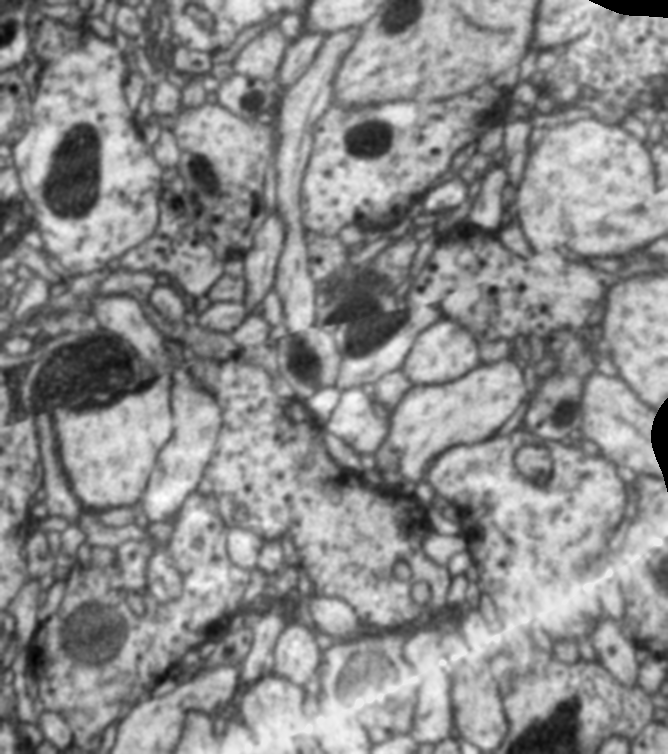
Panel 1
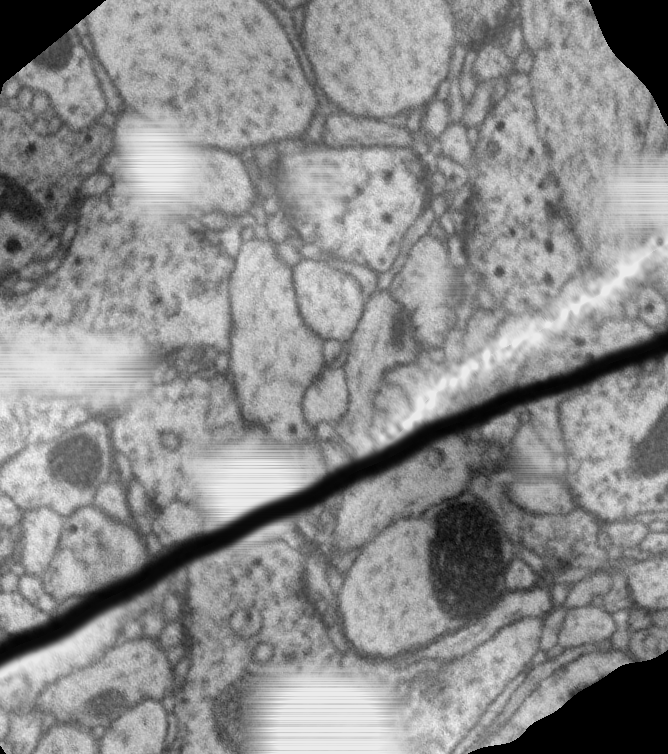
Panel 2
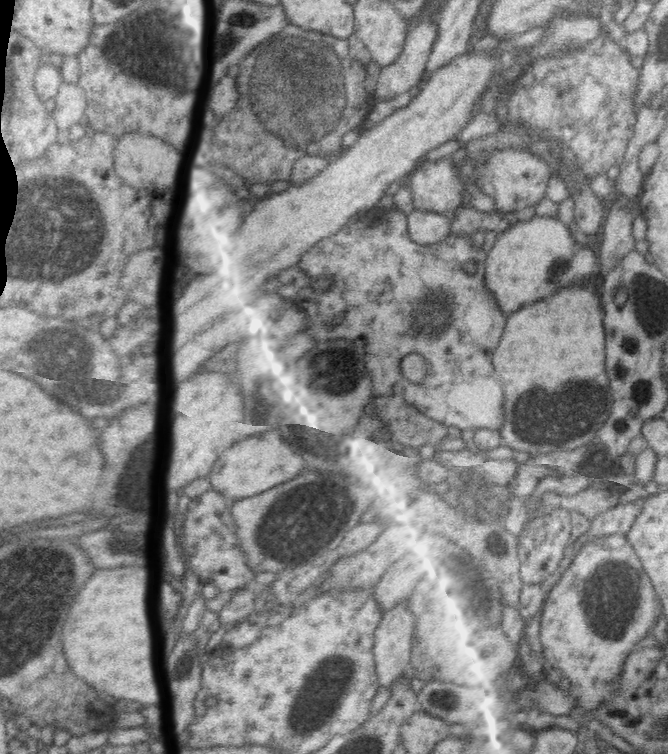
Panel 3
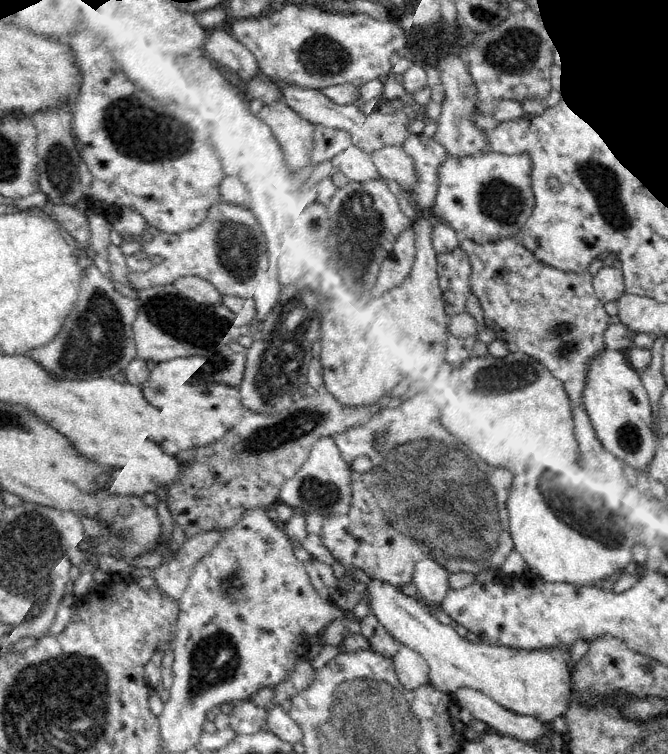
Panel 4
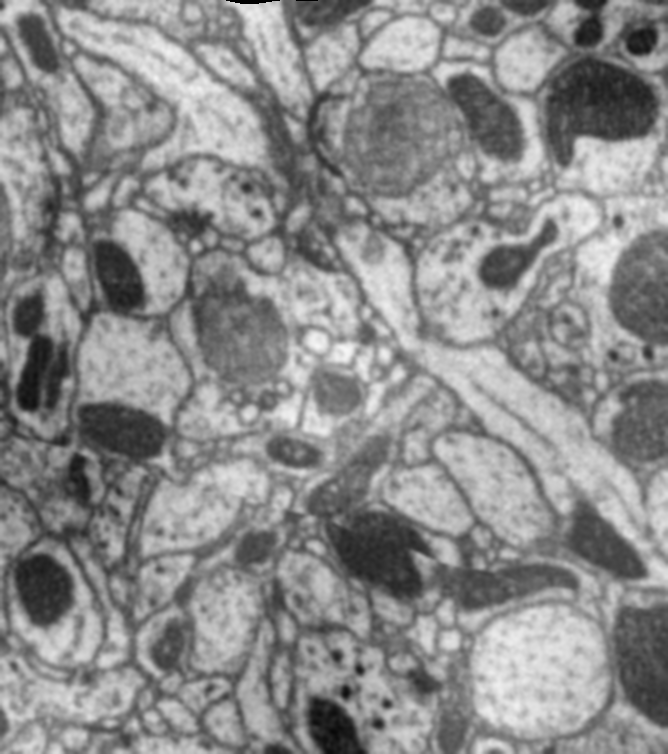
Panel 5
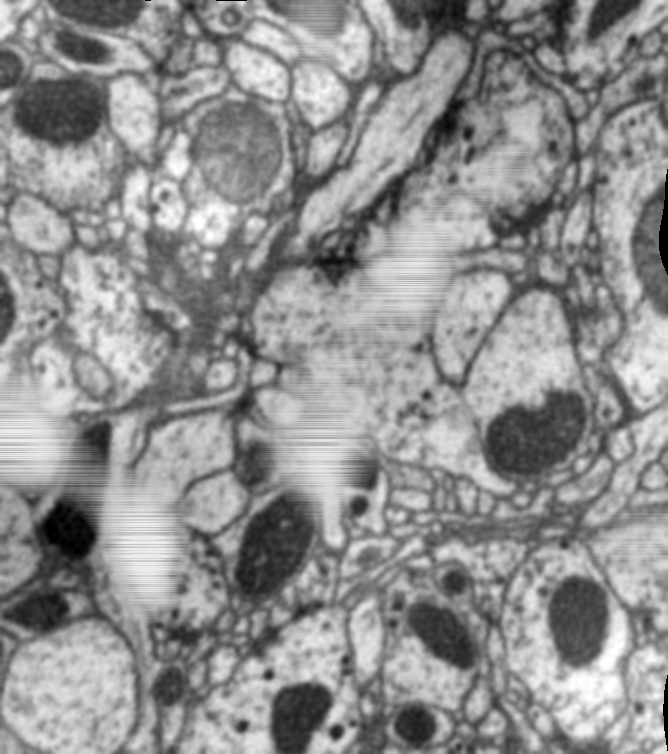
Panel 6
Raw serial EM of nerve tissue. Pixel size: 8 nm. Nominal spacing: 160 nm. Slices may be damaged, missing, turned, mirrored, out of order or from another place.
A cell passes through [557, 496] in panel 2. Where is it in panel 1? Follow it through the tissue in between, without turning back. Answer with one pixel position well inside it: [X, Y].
[268, 457]

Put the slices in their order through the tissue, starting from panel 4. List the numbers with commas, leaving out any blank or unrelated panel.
4, 5, 3, 6, 1, 2

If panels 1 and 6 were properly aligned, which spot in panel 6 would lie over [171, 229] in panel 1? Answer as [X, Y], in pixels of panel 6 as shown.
[475, 589]

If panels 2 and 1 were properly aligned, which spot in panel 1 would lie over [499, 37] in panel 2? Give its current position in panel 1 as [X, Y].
[530, 93]

